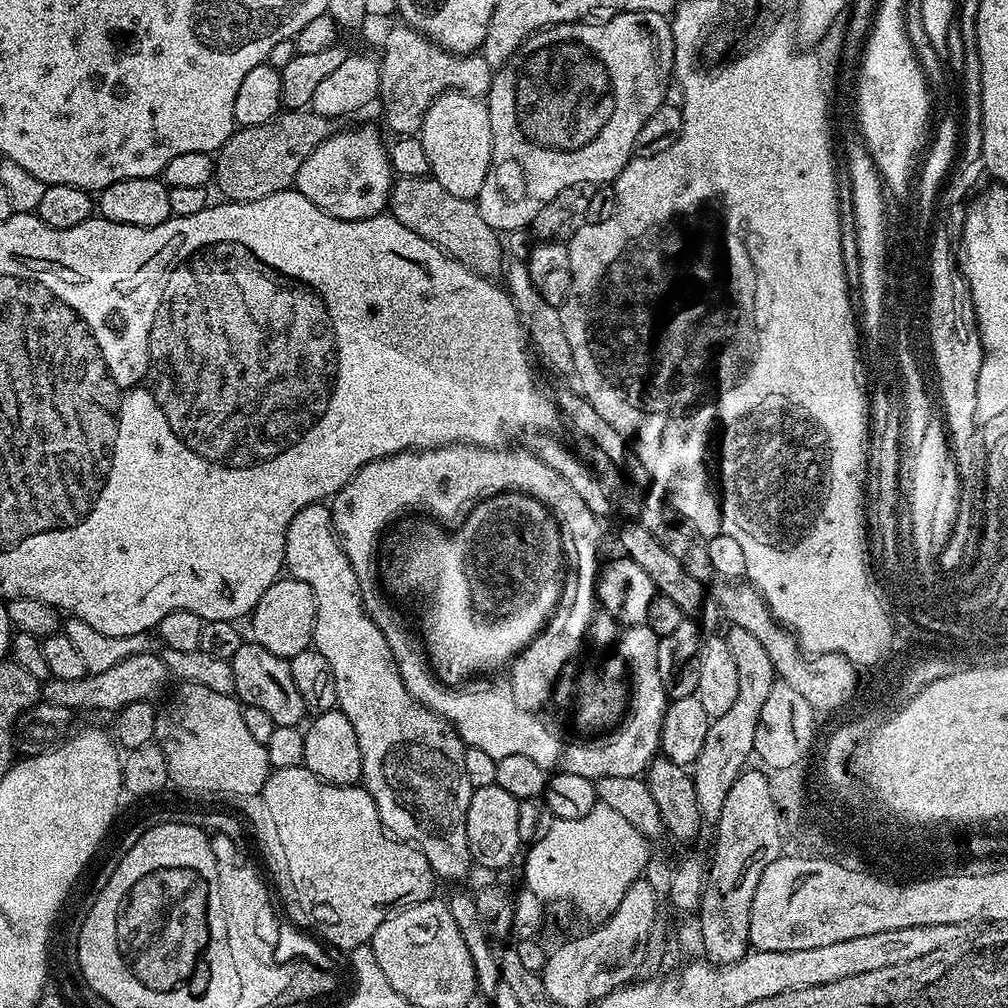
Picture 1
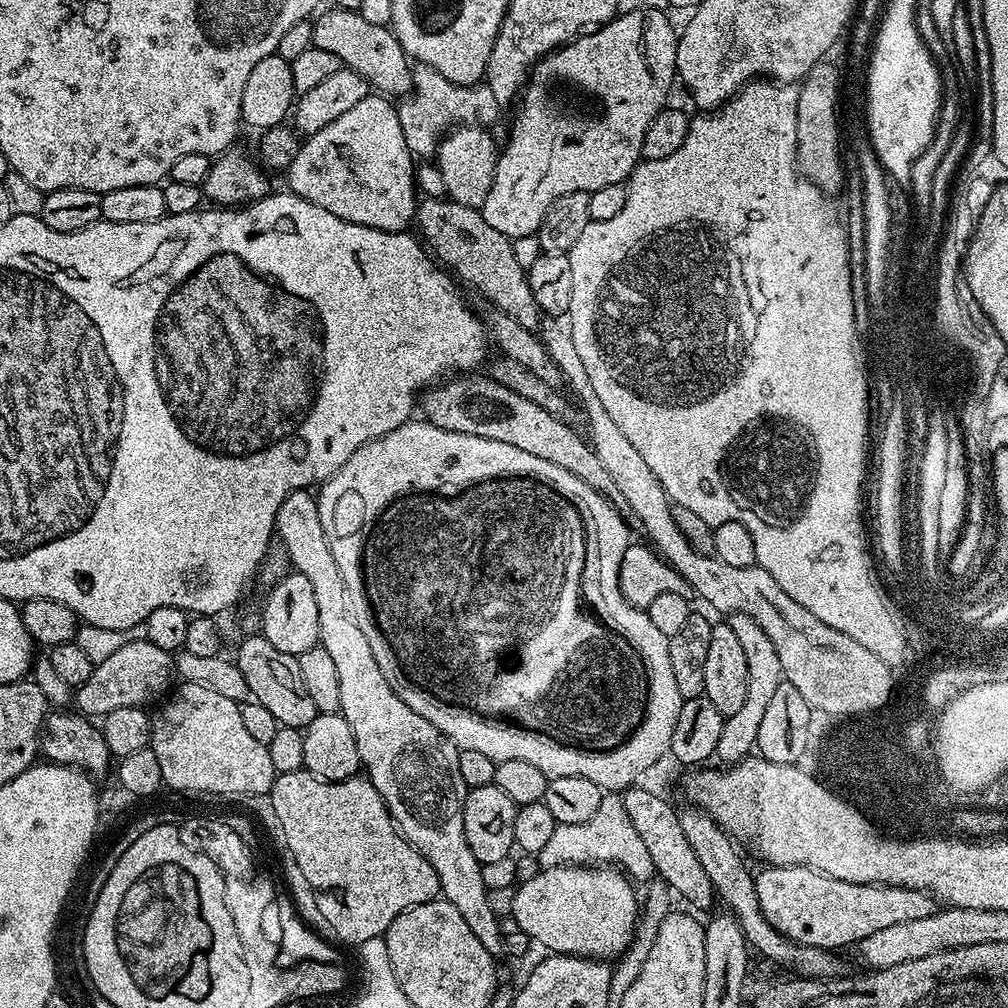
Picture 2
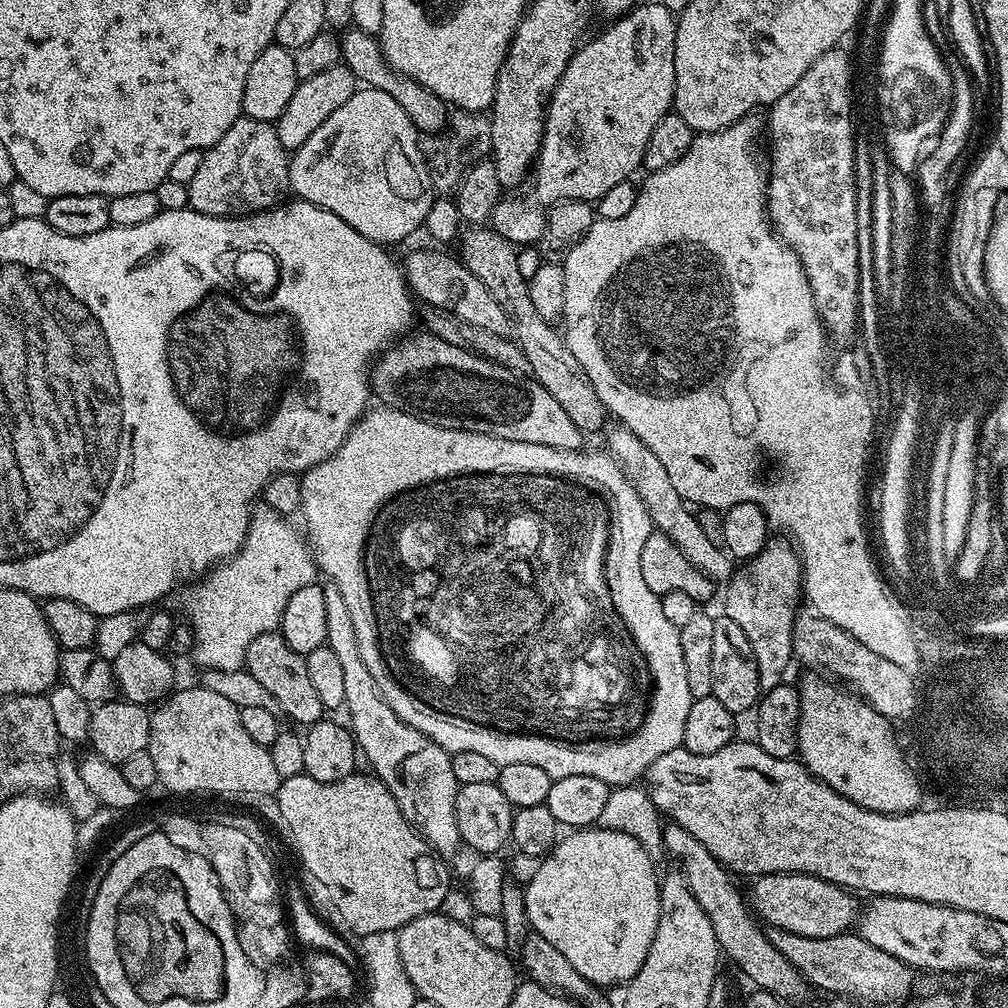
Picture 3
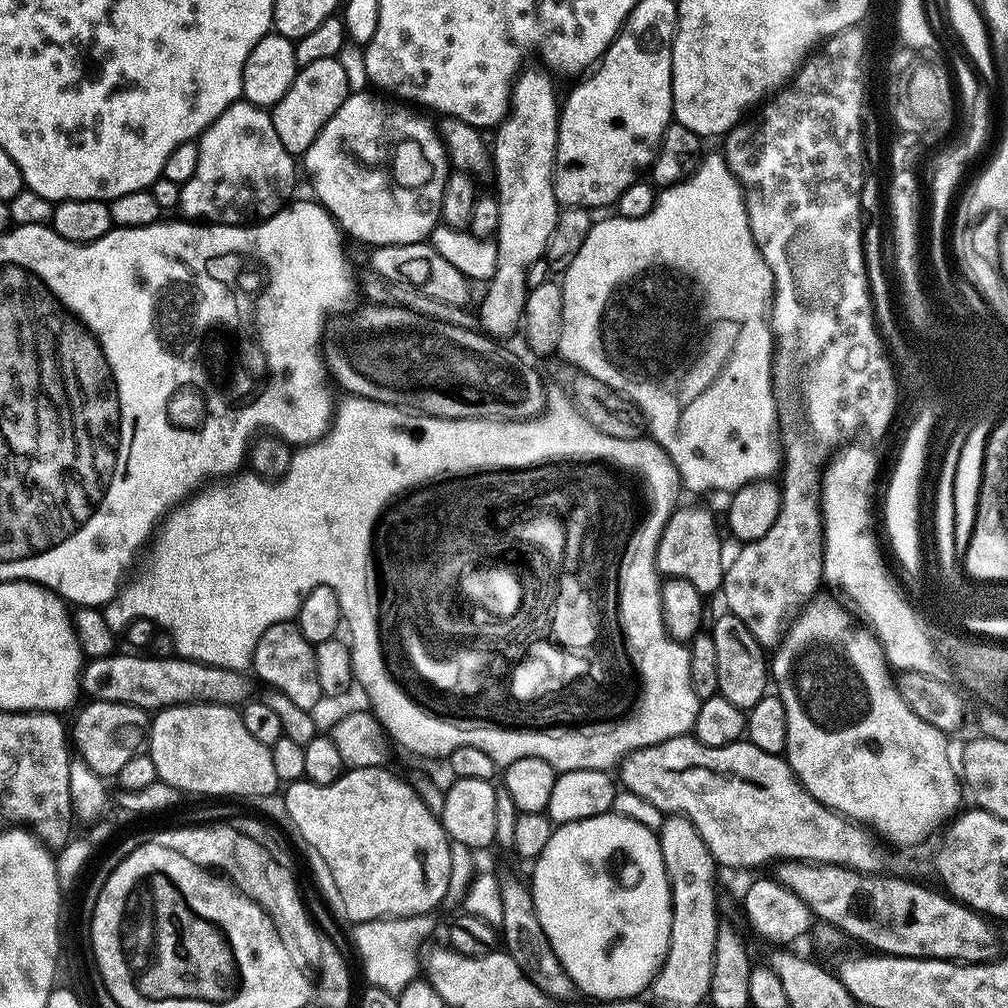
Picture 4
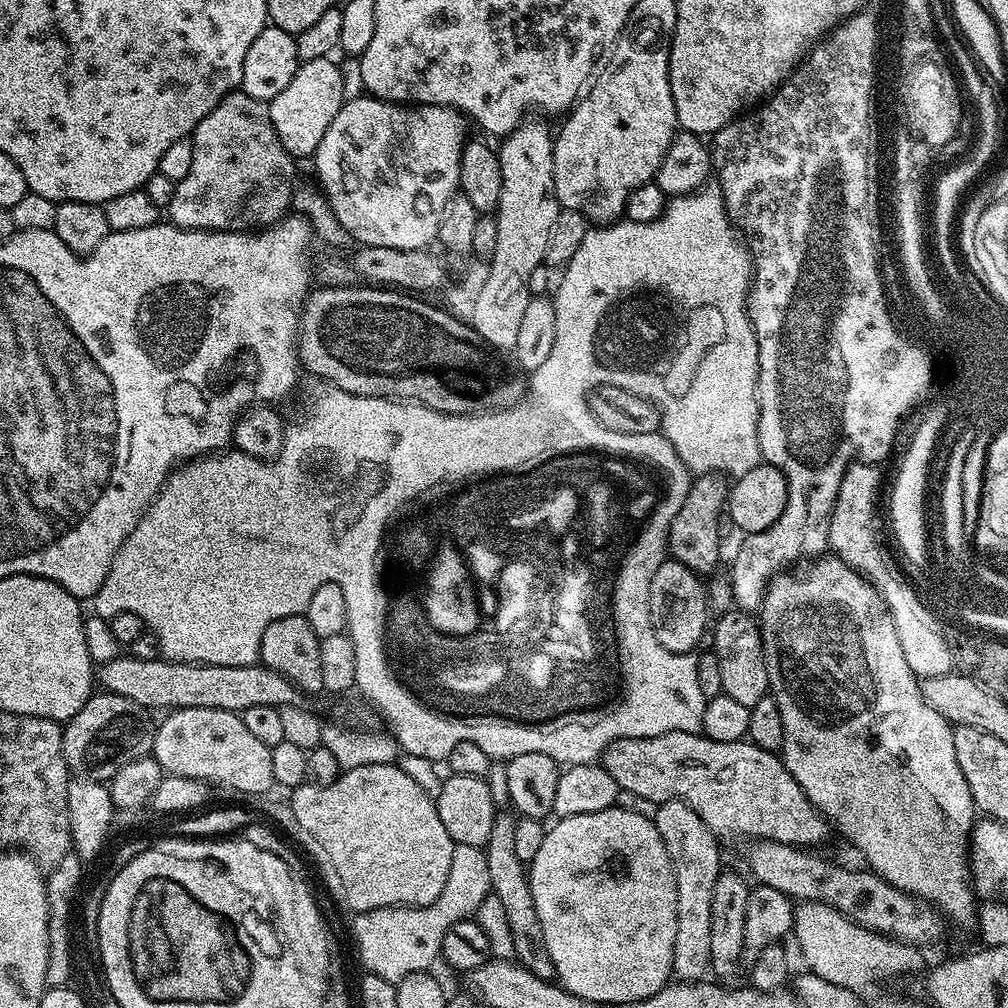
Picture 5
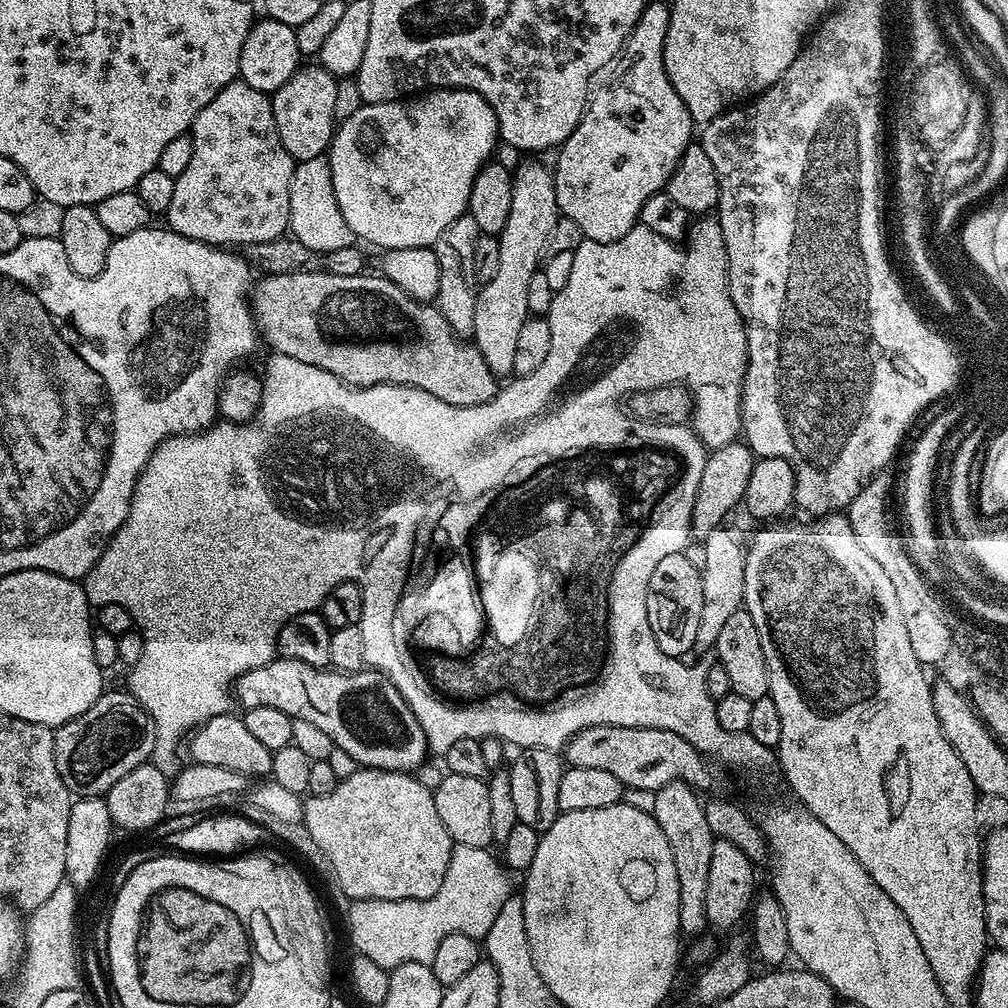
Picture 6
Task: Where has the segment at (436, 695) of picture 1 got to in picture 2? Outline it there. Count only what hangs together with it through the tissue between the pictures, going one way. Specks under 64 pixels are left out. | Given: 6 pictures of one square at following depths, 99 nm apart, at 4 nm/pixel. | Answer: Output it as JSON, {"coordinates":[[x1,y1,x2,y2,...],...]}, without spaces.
{"coordinates":[[413,418,407,424,390,430,390,434,379,436,376,440,367,440,361,448,354,450,354,454,350,454,348,461,329,480,319,485,317,492,320,493,315,493,314,496,318,518,322,518,322,530,326,534,328,549,330,554,334,554,338,574,342,574,348,614,352,617,352,622,358,626,358,630,362,630,362,634,366,634,366,643,370,646,370,654,374,654,375,665,382,673,382,678,386,678,390,690,394,690,394,694,398,694,398,698,402,702,406,702,406,706,410,706,410,710,414,710,414,714,426,718,426,722,430,722,430,726,434,726,454,742,460,740,460,736,456,736,456,732,504,732,504,736,508,736,508,740,504,740,504,752,508,752,508,744,512,744,512,748,520,748,520,744,524,744,524,748,520,748,520,752,532,752,532,756,520,756,518,762,530,762,536,765,540,764,540,760,548,760,548,752,552,752,552,744,544,744,544,740,536,740,536,736,524,736,524,732,516,732,516,728,500,728,500,724,484,724,484,720,476,720,476,716,468,716,468,712,456,712,456,708,444,708,444,704,436,704,436,700,428,700,428,696,424,696,424,692,416,692,416,688,412,688,412,684,408,684,408,680,404,680,404,676,400,676,398,658,394,654,390,642,384,637,380,627,376,625,376,618,372,615,372,607,364,589,364,573,362,571,364,543,368,541,368,534,376,525,376,519,384,513,388,504,392,504,402,496,413,494,455,496,457,492,462,492,474,484,480,484,483,480,499,480,506,476,526,476,542,481,544,484,550,485,556,493,560,493,563,497,576,503,583,514,586,531,585,566,582,576,583,599,589,607,592,606,596,612,594,614,604,625,613,628,625,637,639,654,643,666,652,668,652,678,648,681,648,700,644,721,636,729,644,732,644,736,660,736,660,740,656,740,656,744,652,744,652,748,648,748,648,752,652,752,652,756,656,756,656,752,660,752,660,748,670,748,674,734,674,722,678,722,678,714,682,710,685,698,682,694,678,694,678,682,674,682,674,672,668,672,668,668,673,668,669,650,671,637,663,634,662,630,655,626,647,611,633,607,620,590,622,558,625,557,625,552,632,543,628,526,607,495,594,490,576,474,571,474,554,463,546,462,546,458,538,458,526,450,518,450,518,446,510,446,510,442,498,442,494,438,482,438,474,434,442,430,438,426,429,424,423,418]]}

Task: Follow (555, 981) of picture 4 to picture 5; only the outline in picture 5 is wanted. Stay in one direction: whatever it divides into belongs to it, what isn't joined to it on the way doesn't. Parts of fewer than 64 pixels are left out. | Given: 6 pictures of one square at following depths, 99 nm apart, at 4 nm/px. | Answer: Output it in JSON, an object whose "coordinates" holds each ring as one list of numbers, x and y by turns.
{"coordinates":[[497,811,494,826,490,826,490,838,483,846,486,867,489,871,491,895,497,896,502,902,503,909,506,910,507,923,510,925,511,937,514,940,515,959,526,970,530,970,530,974,543,980,552,980,556,971,550,962,550,954,546,950,546,938,542,938,542,922,538,922,538,910,534,910,534,894,528,881,526,864,514,851,516,822,517,817,511,811]]}

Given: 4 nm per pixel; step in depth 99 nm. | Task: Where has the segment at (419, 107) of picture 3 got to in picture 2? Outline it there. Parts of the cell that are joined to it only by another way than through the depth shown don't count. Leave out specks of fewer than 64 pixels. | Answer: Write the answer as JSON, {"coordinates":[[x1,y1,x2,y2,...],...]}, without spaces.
{"coordinates":[[332,8,323,12,311,21,312,48,337,56,343,67,358,73,368,83,369,89,385,98,403,98,411,92,413,65,391,27,366,22,359,10,352,9,351,12,348,8]]}

